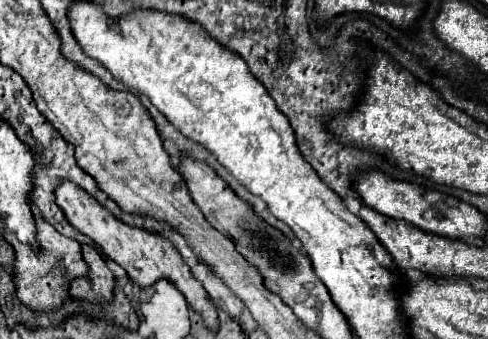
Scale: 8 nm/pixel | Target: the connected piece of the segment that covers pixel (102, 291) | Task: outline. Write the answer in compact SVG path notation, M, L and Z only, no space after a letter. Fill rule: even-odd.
M83 244L83 258L89 264L89 274L71 282L71 296L75 300L93 302L93 304L107 304L115 298L115 276L107 268L103 256L89 244Z

